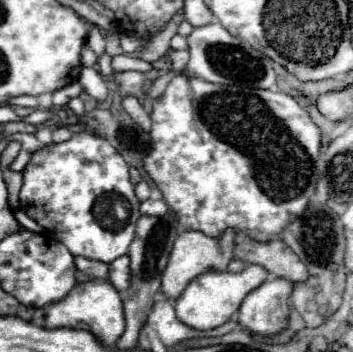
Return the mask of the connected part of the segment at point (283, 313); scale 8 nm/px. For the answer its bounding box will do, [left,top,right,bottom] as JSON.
[237,278,293,334]

